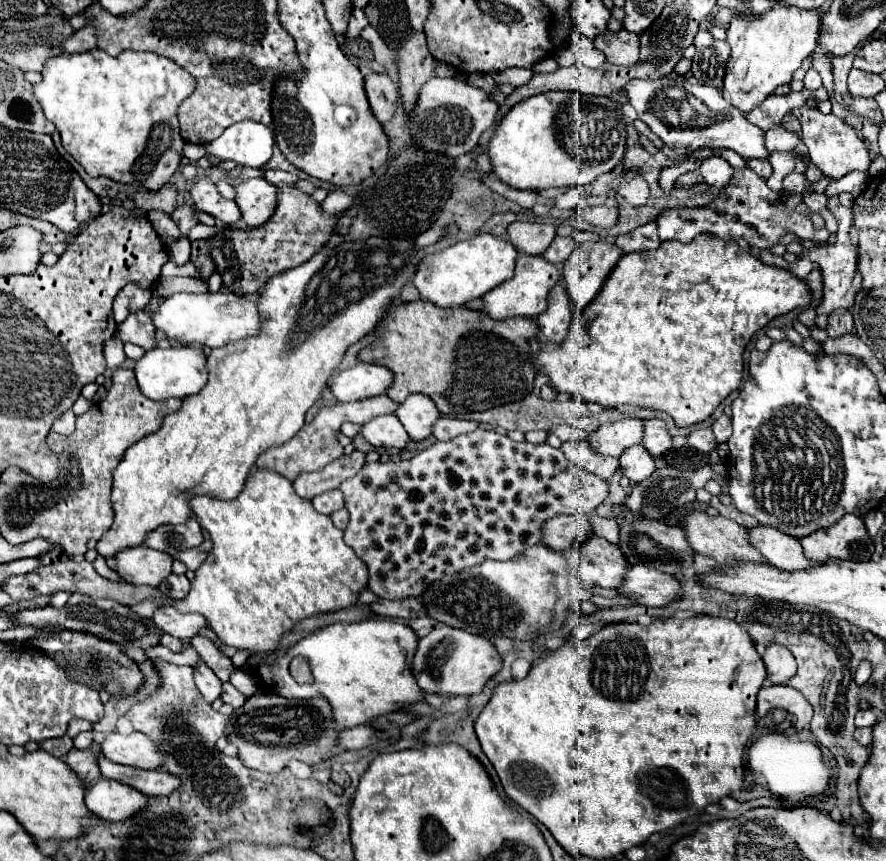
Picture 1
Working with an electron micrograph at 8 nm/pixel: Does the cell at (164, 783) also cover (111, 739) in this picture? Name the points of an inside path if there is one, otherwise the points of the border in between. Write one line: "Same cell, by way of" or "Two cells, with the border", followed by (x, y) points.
Two cells, with the border (100, 755), (117, 764), (124, 764), (133, 768), (143, 770), (159, 769)

